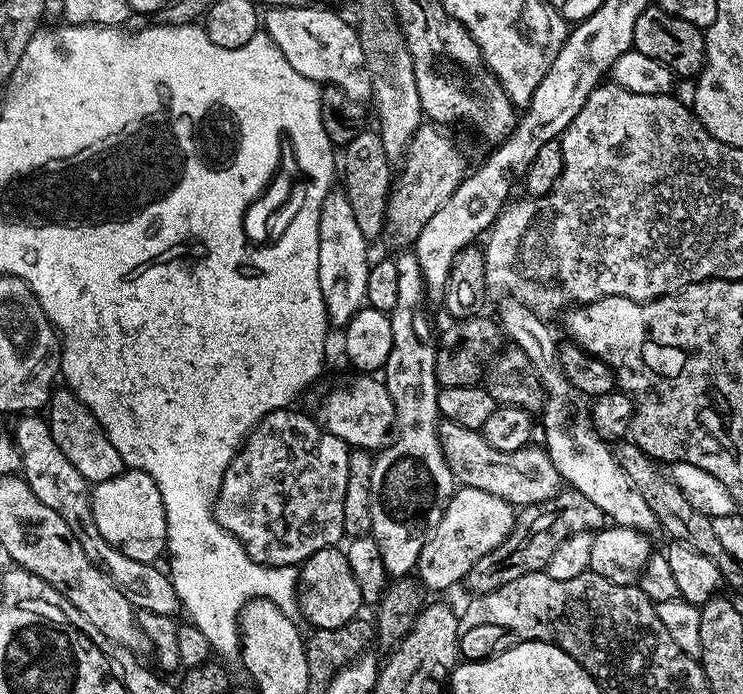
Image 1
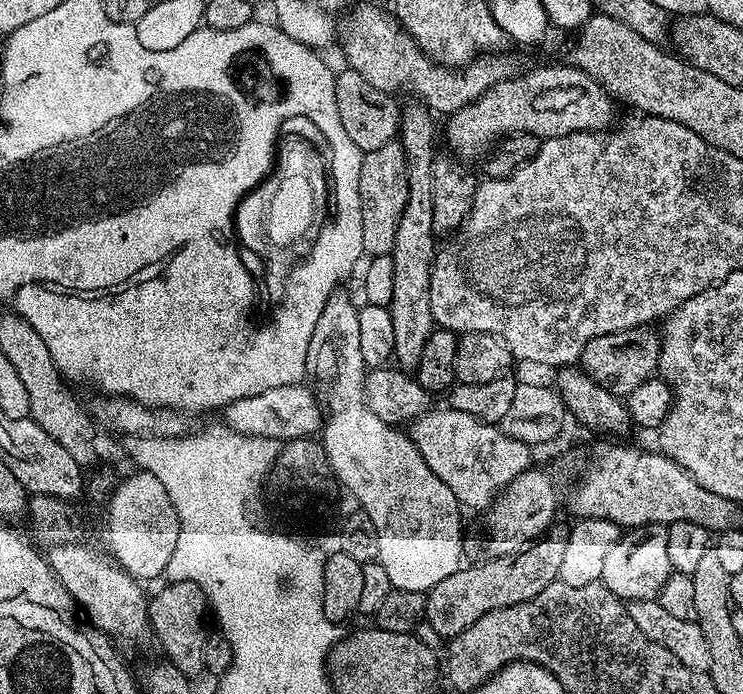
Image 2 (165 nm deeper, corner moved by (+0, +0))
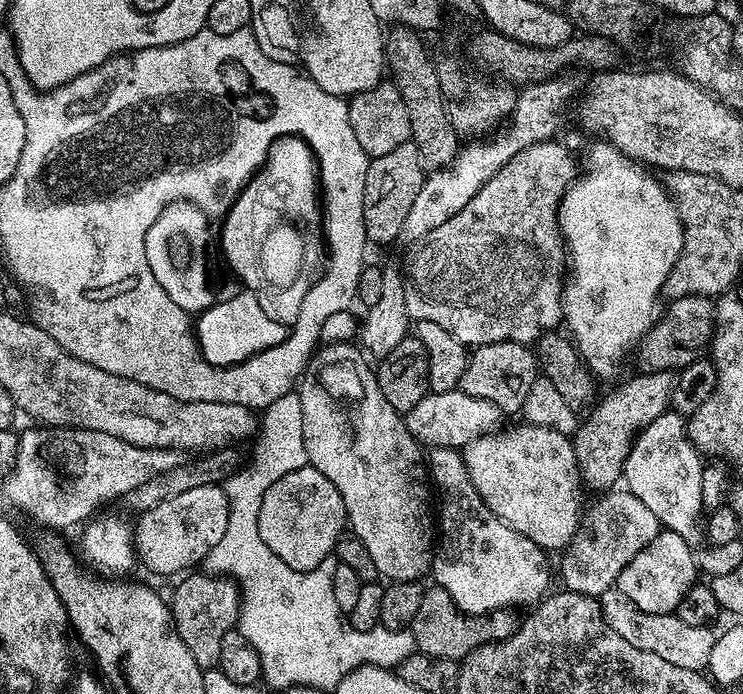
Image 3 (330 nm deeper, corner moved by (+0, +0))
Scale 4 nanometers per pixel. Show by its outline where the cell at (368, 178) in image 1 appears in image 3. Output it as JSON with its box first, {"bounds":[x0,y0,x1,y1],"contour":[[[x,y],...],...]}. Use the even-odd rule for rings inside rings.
{"bounds":[364,142,426,244],"contour":[[[411,142],[369,159],[366,170],[366,190],[364,191],[364,235],[376,244],[396,242],[399,231],[418,190],[423,186],[426,169],[420,161],[418,146]]]}

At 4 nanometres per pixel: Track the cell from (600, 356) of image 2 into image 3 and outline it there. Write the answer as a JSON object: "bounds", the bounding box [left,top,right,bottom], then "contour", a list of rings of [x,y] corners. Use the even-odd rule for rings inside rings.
{"bounds":[635,296,716,372],"contour":[[[683,296],[672,300],[636,349],[635,359],[640,359],[644,372],[679,370],[701,359],[711,349],[712,335],[716,329],[716,306],[706,296]]]}

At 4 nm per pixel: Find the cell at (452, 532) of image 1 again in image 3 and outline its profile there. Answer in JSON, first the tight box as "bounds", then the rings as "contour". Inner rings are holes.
{"bounds":[572,371,677,492],"contour":[[[670,371],[640,372],[593,407],[592,416],[577,427],[572,441],[581,479],[589,489],[604,492],[615,487],[623,477],[624,464],[640,430],[666,412],[671,405],[677,373]]]}

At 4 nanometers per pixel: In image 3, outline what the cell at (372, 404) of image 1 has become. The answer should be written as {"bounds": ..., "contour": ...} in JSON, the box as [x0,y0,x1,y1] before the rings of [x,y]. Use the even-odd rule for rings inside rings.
{"bounds":[462,422,586,550],"contour":[[[520,422],[517,428],[506,428],[497,430],[490,436],[474,438],[474,442],[462,449],[470,482],[474,482],[476,493],[483,498],[484,505],[499,520],[518,530],[518,534],[530,538],[530,542],[534,542],[539,548],[563,550],[580,531],[582,517],[586,512],[586,485],[581,479],[580,463],[576,461],[573,441],[566,434],[558,434],[558,430],[527,422]]]}

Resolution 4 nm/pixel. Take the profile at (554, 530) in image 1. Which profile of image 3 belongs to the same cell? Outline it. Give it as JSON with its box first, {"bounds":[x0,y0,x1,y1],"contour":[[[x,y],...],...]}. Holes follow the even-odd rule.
{"bounds":[412,586,521,660],"contour":[[[439,586],[425,587],[418,614],[414,614],[412,633],[417,653],[433,656],[435,660],[465,660],[474,650],[487,644],[497,644],[510,638],[520,628],[521,617],[501,610],[487,616],[469,616],[458,610],[458,606]]]}

